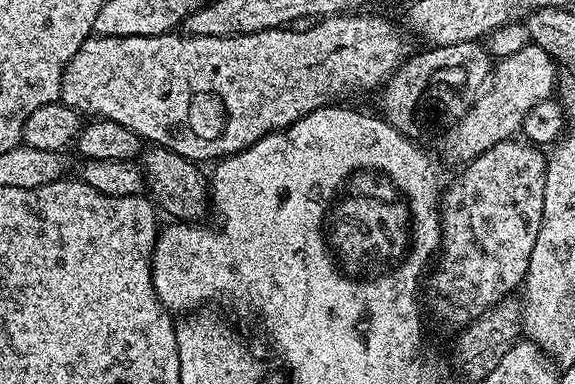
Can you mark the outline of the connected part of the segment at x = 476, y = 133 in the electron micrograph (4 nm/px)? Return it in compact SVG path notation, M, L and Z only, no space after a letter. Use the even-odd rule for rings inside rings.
M529 43L506 58L496 60L492 75L472 108L461 120L451 125L444 152L452 160L467 162L478 158L490 146L503 140L511 140L521 131L526 114L538 106L538 102L549 99L558 84L558 65L542 46Z

